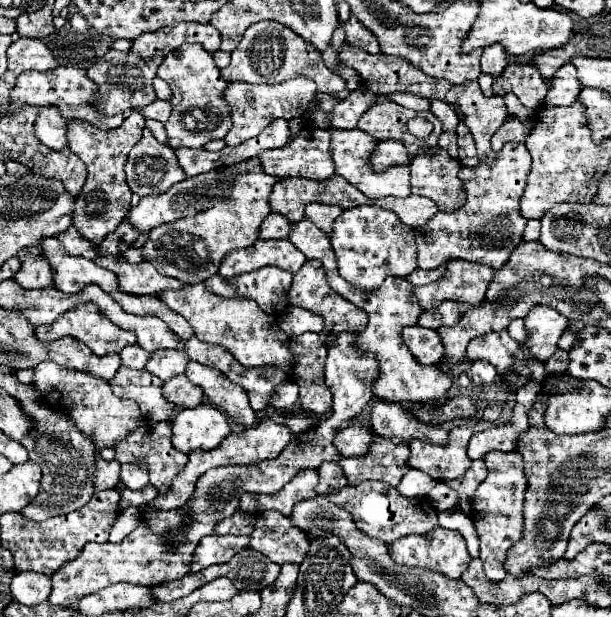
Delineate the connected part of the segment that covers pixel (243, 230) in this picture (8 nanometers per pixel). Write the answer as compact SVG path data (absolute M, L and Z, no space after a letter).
M258 159L236 163L228 169L232 173L234 189L226 201L216 203L212 209L202 211L194 217L178 219L174 223L166 223L154 227L150 231L150 239L144 245L146 259L168 277L176 277L182 283L200 283L218 273L222 259L236 249L244 249L256 243L258 227L262 219L270 213L270 191L278 181L274 175L266 175Z

